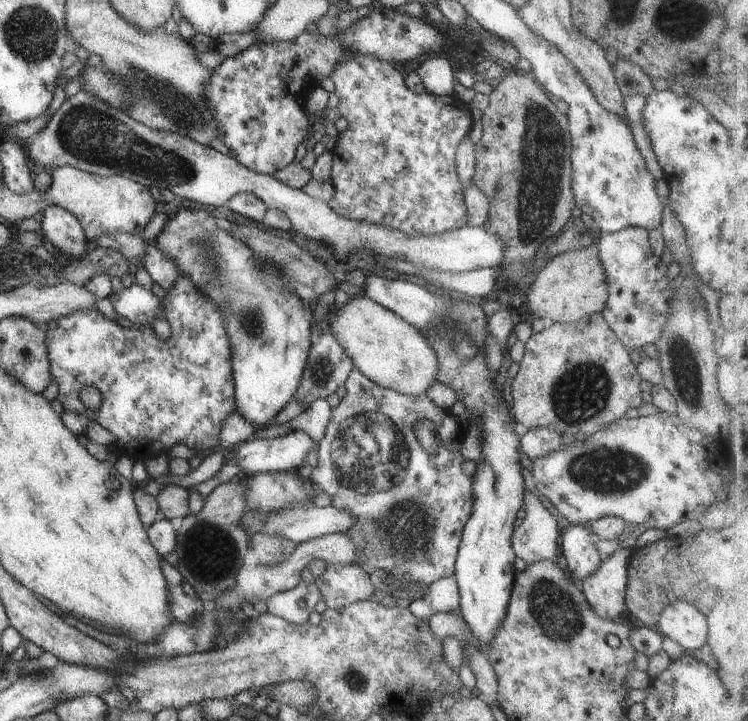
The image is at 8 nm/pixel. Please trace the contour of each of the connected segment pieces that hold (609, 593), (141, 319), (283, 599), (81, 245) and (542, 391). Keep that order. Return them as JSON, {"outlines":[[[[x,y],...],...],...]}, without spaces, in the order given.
{"outlines":[[[[631,548],[616,549],[578,585],[595,616],[610,621],[621,620],[623,610],[626,610],[624,594],[631,552]]],[[[131,284],[129,288],[119,290],[111,304],[115,313],[126,318],[131,324],[151,326],[157,339],[169,338],[169,324],[163,320],[158,298],[139,284]]],[[[299,579],[293,589],[269,596],[265,606],[268,614],[299,625],[308,620],[309,614],[319,600],[321,600],[321,592],[317,580],[314,579],[307,584]]],[[[49,205],[41,211],[41,230],[44,237],[71,259],[79,258],[89,248],[79,222],[63,208]]],[[[600,313],[583,316],[581,319],[576,319],[571,323],[549,322],[541,332],[529,336],[527,342],[524,343],[524,354],[519,363],[519,371],[511,381],[511,398],[513,399],[513,406],[509,407],[509,410],[511,410],[512,418],[515,422],[522,424],[527,429],[544,427],[548,430],[553,430],[560,436],[562,434],[571,434],[573,437],[577,432],[581,432],[581,434],[587,436],[593,435],[597,431],[607,427],[616,419],[622,418],[627,410],[632,408],[637,409],[643,404],[641,400],[641,380],[637,375],[635,366],[631,363],[629,350],[625,349],[623,344],[615,337],[615,334],[609,329],[609,326],[607,326]]]]}

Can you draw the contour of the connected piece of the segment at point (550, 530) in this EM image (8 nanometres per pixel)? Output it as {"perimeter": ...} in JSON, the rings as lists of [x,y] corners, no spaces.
{"perimeter":[[[524,490],[521,509],[525,511],[525,517],[510,537],[515,557],[527,564],[544,559],[554,561],[560,527],[556,518],[543,508],[535,492]]]}

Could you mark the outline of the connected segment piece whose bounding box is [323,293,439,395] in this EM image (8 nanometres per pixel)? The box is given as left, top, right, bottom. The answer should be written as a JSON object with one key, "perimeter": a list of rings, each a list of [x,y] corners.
{"perimeter":[[[362,293],[353,300],[349,299],[342,308],[333,308],[323,330],[335,336],[339,346],[352,359],[353,367],[381,388],[405,395],[419,395],[435,382],[439,362],[425,336]]]}

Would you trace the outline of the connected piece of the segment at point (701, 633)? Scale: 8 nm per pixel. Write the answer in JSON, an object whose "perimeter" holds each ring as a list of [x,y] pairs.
{"perimeter":[[[673,601],[659,612],[655,629],[685,649],[685,653],[704,656],[707,638],[706,615],[685,601]]]}

